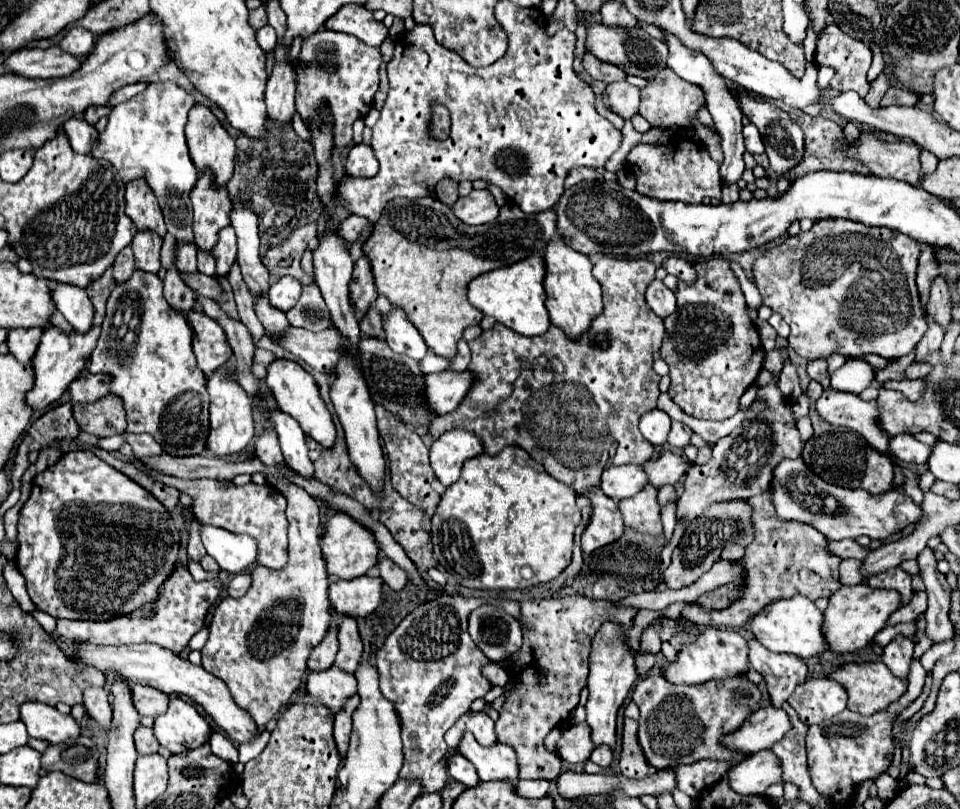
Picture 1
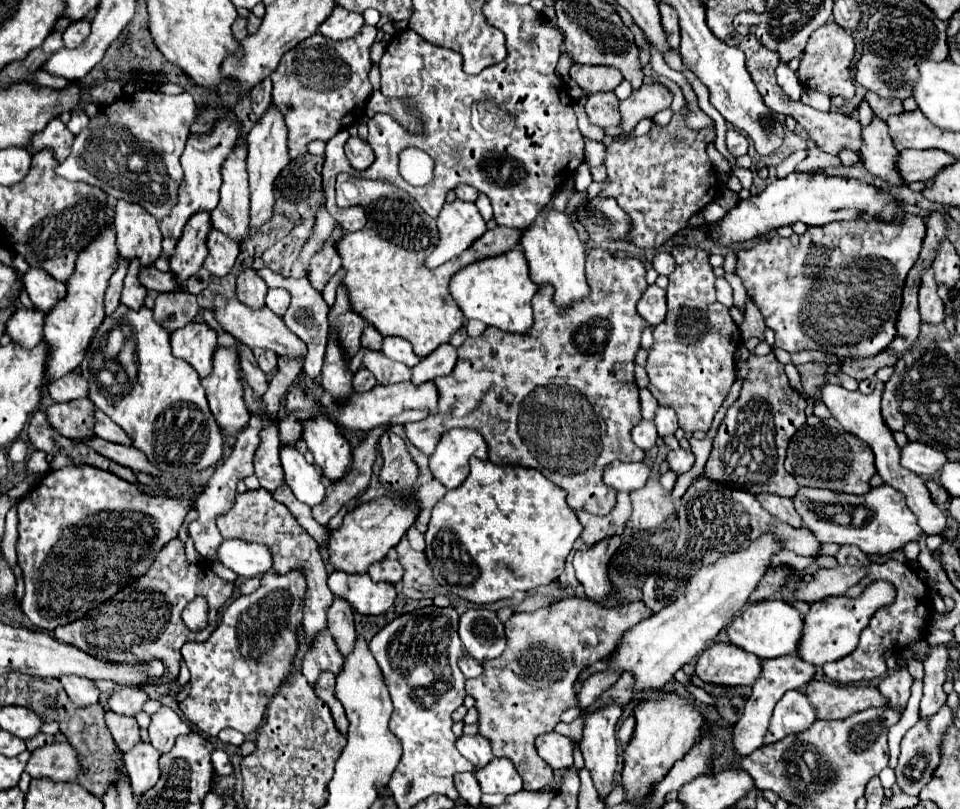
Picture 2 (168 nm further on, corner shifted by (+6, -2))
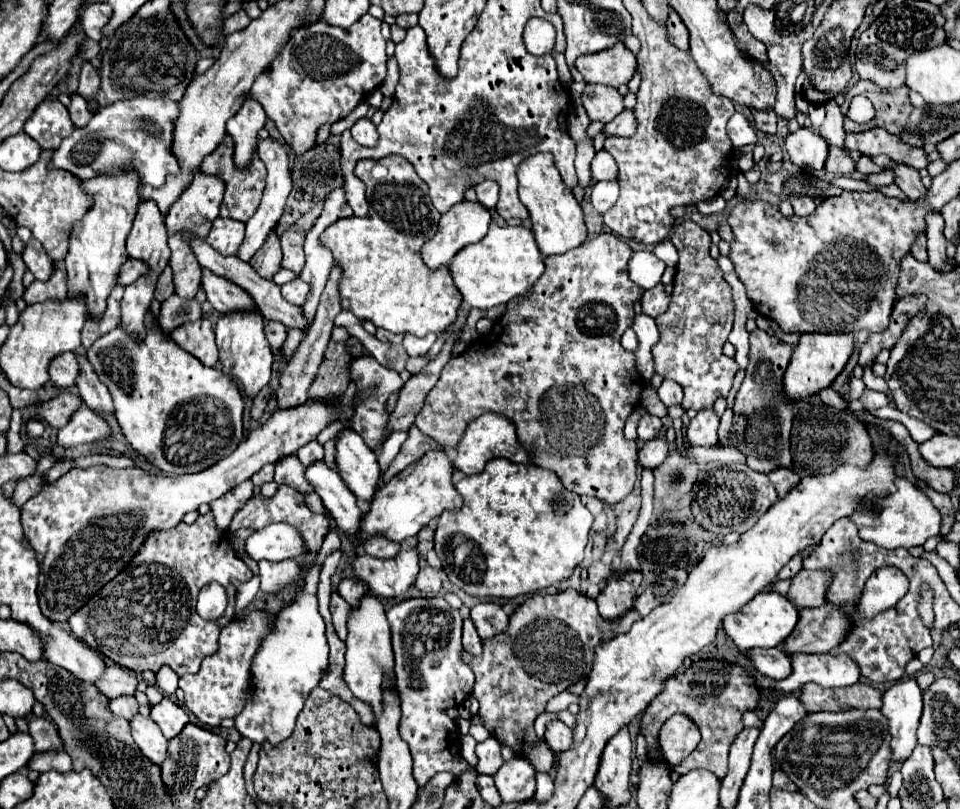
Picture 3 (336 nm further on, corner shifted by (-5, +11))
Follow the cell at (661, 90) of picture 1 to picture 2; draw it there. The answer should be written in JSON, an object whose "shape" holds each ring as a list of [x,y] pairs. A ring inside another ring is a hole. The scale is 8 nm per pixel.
{"shape":[[[662,84],[642,86],[640,90],[632,92],[630,98],[620,102],[622,132],[616,138],[628,138],[642,118],[654,118],[654,114],[668,108],[670,104],[672,104],[672,92]]]}

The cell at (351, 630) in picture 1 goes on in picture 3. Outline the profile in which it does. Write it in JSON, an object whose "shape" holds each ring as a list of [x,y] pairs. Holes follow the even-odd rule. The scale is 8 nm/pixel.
{"shape":[[[343,579],[337,587],[337,591],[341,593],[341,597],[351,605],[351,609],[357,609],[357,605],[361,603],[361,597],[365,595],[365,585],[357,579]]]}

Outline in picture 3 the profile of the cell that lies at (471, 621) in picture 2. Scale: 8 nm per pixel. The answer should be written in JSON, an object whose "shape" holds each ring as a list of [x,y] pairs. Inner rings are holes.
{"shape":[[[485,601],[485,603],[477,603],[475,607],[471,607],[471,621],[481,639],[491,639],[507,629],[509,615],[503,611],[499,603]]]}

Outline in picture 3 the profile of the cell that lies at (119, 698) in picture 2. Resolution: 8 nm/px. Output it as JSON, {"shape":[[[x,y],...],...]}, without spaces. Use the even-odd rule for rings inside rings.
{"shape":[[[109,665],[95,685],[109,699],[115,699],[115,697],[125,697],[125,695],[135,695],[137,683],[139,681],[133,671],[127,671],[117,665]]]}

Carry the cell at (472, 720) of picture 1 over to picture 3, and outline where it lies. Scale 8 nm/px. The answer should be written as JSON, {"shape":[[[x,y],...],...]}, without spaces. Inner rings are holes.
{"shape":[[[493,737],[477,743],[477,757],[479,757],[479,763],[477,763],[477,773],[485,773],[485,775],[493,775],[501,765],[503,765],[503,759],[501,759],[501,745],[499,741],[495,741]]]}

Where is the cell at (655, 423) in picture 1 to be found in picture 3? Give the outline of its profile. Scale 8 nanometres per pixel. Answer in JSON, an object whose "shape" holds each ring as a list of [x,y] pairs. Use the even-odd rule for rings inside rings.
{"shape":[[[643,415],[641,417],[641,421],[639,421],[639,427],[637,427],[637,433],[639,433],[639,439],[641,441],[647,441],[647,439],[653,439],[653,437],[657,437],[659,435],[659,431],[661,431],[661,427],[663,427],[663,423],[661,423],[661,419],[659,417],[655,417],[655,415]]]}

